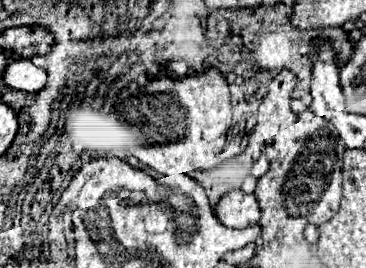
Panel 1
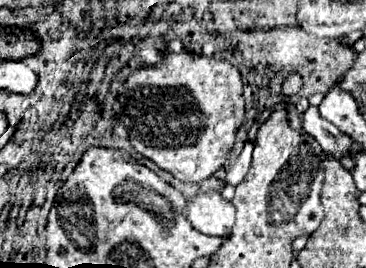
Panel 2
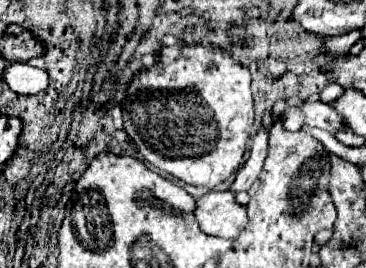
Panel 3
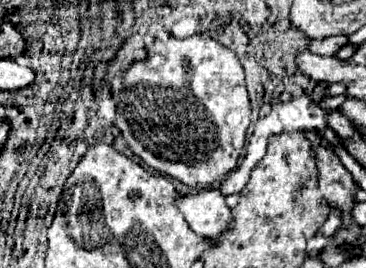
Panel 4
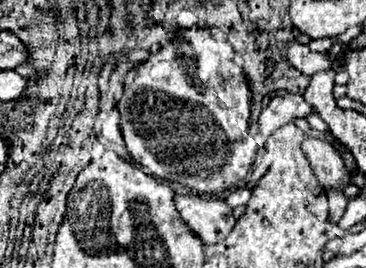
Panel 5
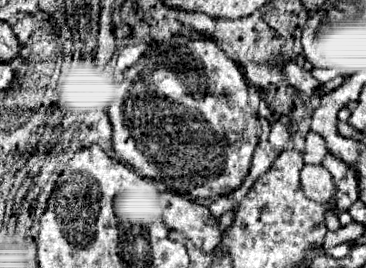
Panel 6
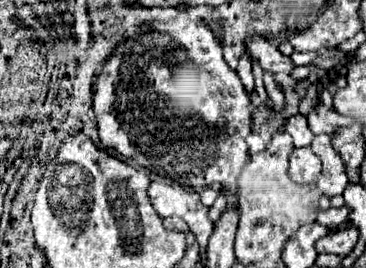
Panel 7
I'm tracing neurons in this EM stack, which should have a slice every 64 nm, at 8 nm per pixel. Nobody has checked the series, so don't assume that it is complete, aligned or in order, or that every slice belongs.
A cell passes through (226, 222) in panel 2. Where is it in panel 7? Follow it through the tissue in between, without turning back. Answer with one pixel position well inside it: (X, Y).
(170, 201)

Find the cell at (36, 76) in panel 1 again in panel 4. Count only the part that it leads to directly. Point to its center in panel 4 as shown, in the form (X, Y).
(7, 75)

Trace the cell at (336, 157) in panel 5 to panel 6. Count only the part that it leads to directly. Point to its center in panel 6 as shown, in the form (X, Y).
(317, 183)

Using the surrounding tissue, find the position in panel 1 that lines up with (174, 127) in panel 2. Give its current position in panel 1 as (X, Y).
(165, 132)

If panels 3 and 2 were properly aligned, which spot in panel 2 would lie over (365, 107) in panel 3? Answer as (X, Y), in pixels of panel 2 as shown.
(356, 114)

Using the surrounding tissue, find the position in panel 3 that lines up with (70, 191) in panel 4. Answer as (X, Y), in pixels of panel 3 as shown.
(75, 194)

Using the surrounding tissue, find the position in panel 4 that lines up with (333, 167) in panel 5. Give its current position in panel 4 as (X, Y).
(333, 174)

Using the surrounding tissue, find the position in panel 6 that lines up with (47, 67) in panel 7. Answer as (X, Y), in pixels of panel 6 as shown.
(60, 71)

